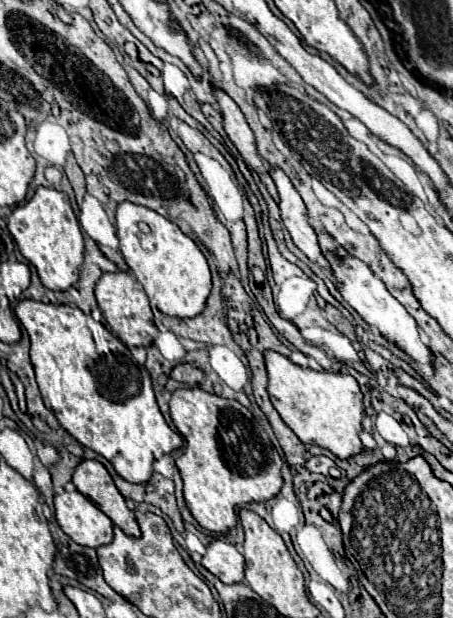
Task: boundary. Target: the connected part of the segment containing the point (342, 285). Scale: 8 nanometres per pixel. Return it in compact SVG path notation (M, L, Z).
M323 229L317 231L317 239L319 239L319 245L321 245L321 251L325 253L325 259L331 265L331 281L337 285L345 303L349 303L371 327L377 327L385 337L389 337L405 353L409 353L411 359L415 359L417 363L431 365L433 355L431 355L429 347L419 339L415 319L405 311L405 307L395 297L391 297L391 293L385 289L383 281L379 277L375 277L373 271L363 261L359 261L351 255L345 255L345 257L337 255L337 243L327 231L323 231Z

